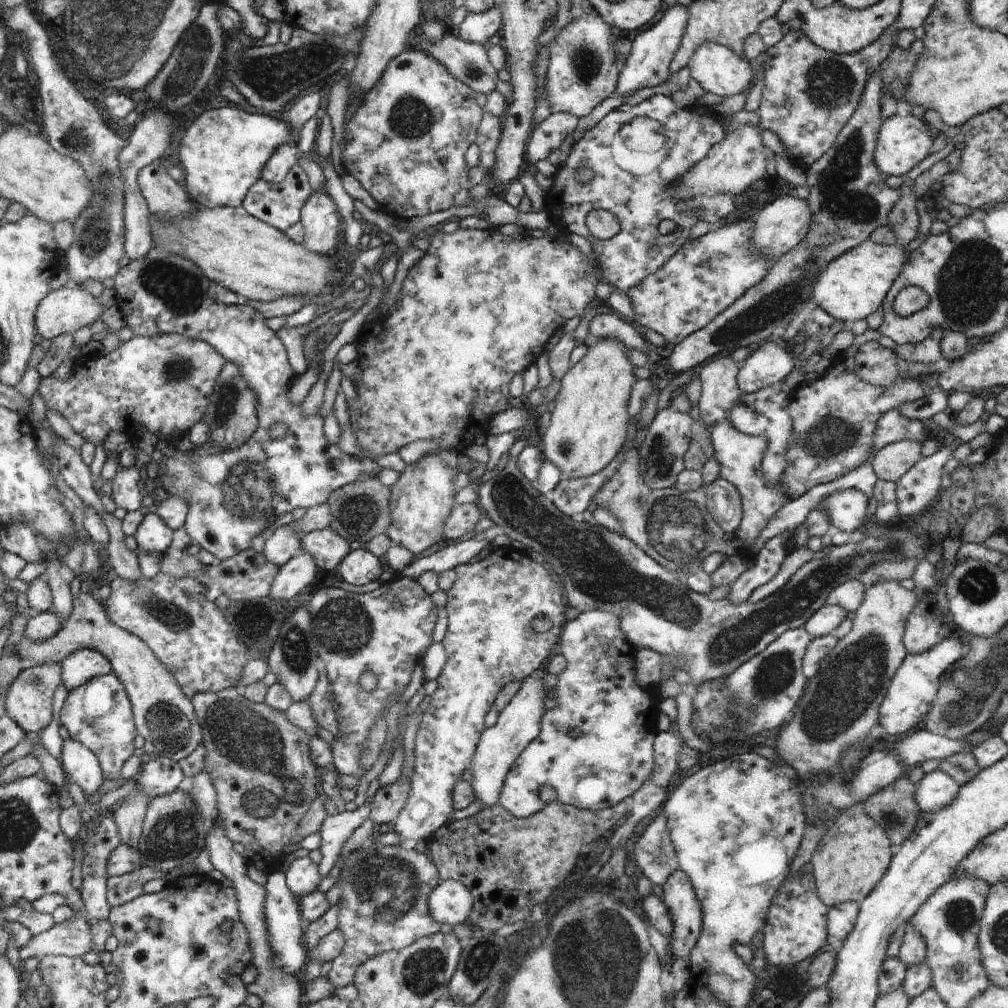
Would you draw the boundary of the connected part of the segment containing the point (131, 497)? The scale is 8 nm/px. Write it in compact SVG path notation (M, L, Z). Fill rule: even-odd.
M139 466L122 468L113 479L112 497L117 508L123 508L128 512L138 511L141 508L142 494L139 492L138 482Z

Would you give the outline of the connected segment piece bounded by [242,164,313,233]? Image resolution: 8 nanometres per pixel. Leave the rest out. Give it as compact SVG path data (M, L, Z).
M298 165L292 166L292 170L288 172L288 176L278 182L277 184L271 184L266 180L259 179L253 186L248 190L248 194L242 202L242 207L248 214L253 218L280 230L284 233L290 226L300 223L301 211L304 204L308 202L308 198L312 196L312 186L306 172Z

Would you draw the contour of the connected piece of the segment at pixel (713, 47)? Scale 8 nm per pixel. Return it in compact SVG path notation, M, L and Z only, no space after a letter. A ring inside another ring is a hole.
M705 39L702 44L696 46L687 66L690 69L690 76L700 84L705 92L711 92L722 98L742 94L751 89L753 85L750 62L745 58L740 58L730 48L721 46L711 39Z

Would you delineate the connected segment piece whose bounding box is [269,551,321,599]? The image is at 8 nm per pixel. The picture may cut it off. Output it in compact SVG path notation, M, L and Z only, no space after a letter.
M302 552L288 560L284 566L280 567L269 596L278 599L290 599L296 596L303 588L308 587L314 579L321 576L312 556L308 552Z

